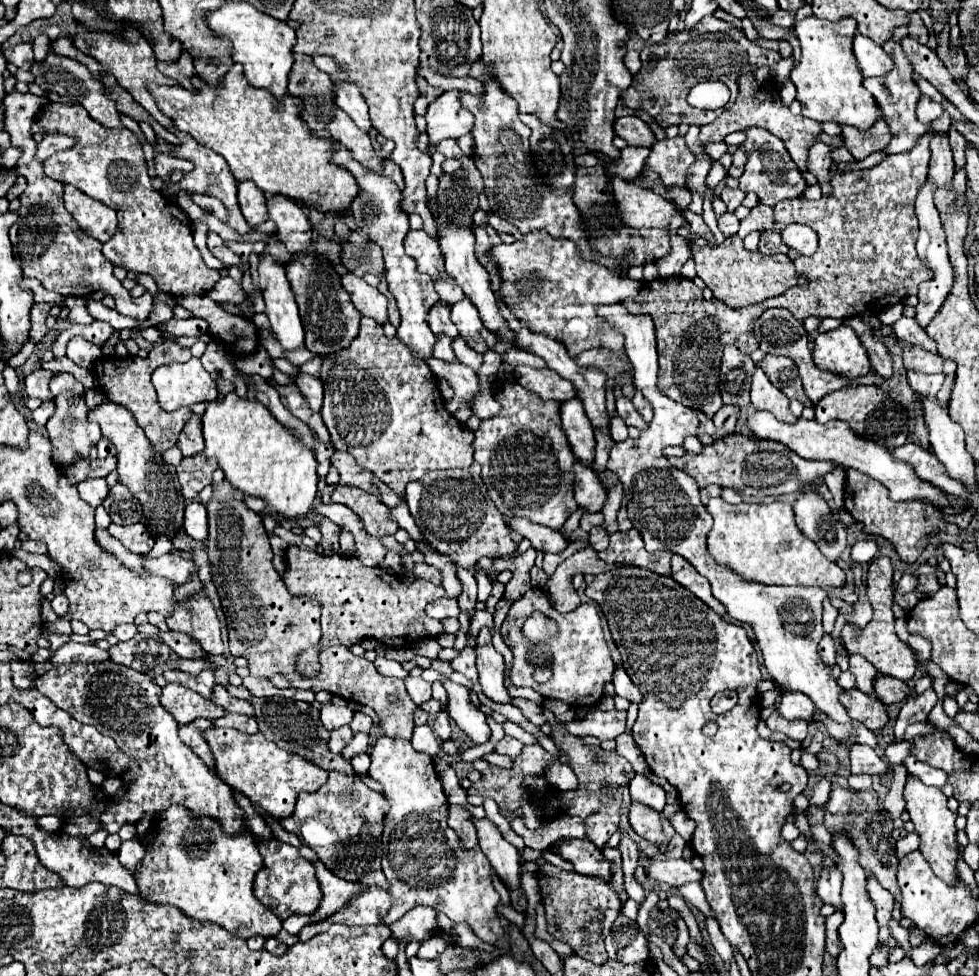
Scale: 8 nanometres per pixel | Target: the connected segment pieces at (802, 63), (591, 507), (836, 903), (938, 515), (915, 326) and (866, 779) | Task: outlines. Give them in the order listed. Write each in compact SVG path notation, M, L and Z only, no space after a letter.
M805 17L793 25L801 45L801 59L791 69L791 81L797 87L797 101L803 105L801 115L813 121L833 121L861 127L871 127L881 115L873 95L863 87L863 75L853 63L853 35L857 33L855 19L843 17L839 21Z
M575 461L573 471L575 471L575 489L573 489L575 501L591 513L601 511L605 503L605 489L601 487L601 481L597 479L597 475L579 461Z
M835 867L831 871L823 871L817 883L817 895L821 897L821 901L841 911L843 903L841 903L839 891L841 891L841 871L837 871Z
M847 469L847 483L845 483L845 509L851 513L851 517L855 521L859 521L863 525L865 533L871 535L881 535L885 539L889 539L899 557L907 563L917 561L917 557L921 555L927 537L933 531L947 531L951 535L957 535L961 529L955 523L947 523L943 519L943 513L937 505L923 501L923 499L913 499L913 501L893 501L889 497L889 491L883 487L883 483L877 483L869 477L865 477L861 471L857 469Z
M903 315L899 321L893 323L893 331L895 331L897 339L901 339L901 341L909 341L909 343L925 347L929 351L937 351L935 343L929 339L929 335L925 333L925 329L919 327L919 323L913 317L905 317Z
M851 775L849 777L849 787L855 789L855 791L871 789L873 787L873 777L869 777L869 775Z

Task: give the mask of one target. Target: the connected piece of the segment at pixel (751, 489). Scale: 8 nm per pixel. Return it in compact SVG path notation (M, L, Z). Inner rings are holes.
M729 435L705 447L699 455L685 453L683 457L669 457L669 461L673 467L689 473L701 489L715 483L719 487L731 487L743 497L779 497L799 493L805 485L825 477L837 467L837 463L833 461L801 459L781 443L749 439L745 435Z

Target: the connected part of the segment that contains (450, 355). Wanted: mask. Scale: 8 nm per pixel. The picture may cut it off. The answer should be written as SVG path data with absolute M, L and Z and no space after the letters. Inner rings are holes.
M439 337L437 339L437 347L433 347L433 357L441 359L441 361L457 361L455 353L453 353L453 347L451 347L451 339L445 339L445 337Z

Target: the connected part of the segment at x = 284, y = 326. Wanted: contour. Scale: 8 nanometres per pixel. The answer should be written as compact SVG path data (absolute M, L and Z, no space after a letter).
M261 257L259 283L265 299L265 315L271 321L271 329L277 341L287 353L303 347L303 325L293 291L285 277L285 267L275 259Z

